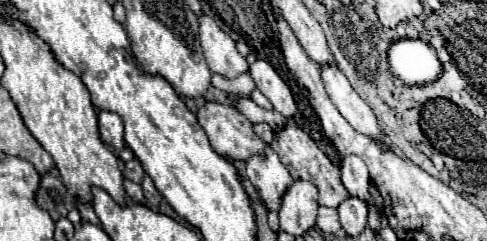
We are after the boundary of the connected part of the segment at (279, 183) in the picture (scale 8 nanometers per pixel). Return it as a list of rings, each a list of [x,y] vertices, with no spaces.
[[[266,147],[264,157],[256,155],[246,163],[246,175],[258,191],[258,201],[266,207],[266,211],[280,211],[284,193],[292,185],[292,177],[280,163],[278,155]]]

